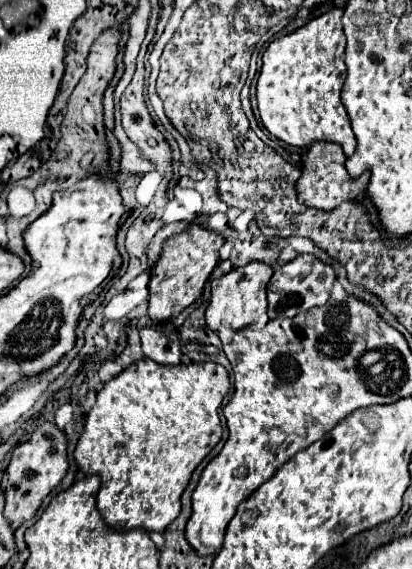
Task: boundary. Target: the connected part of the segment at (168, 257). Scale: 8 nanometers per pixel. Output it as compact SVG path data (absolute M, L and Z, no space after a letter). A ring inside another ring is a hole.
M191 224L185 232L173 234L163 244L157 264L151 268L149 280L149 318L153 322L163 322L175 318L181 310L193 304L219 262L219 248L225 244L225 238L217 232L211 232L199 224Z

